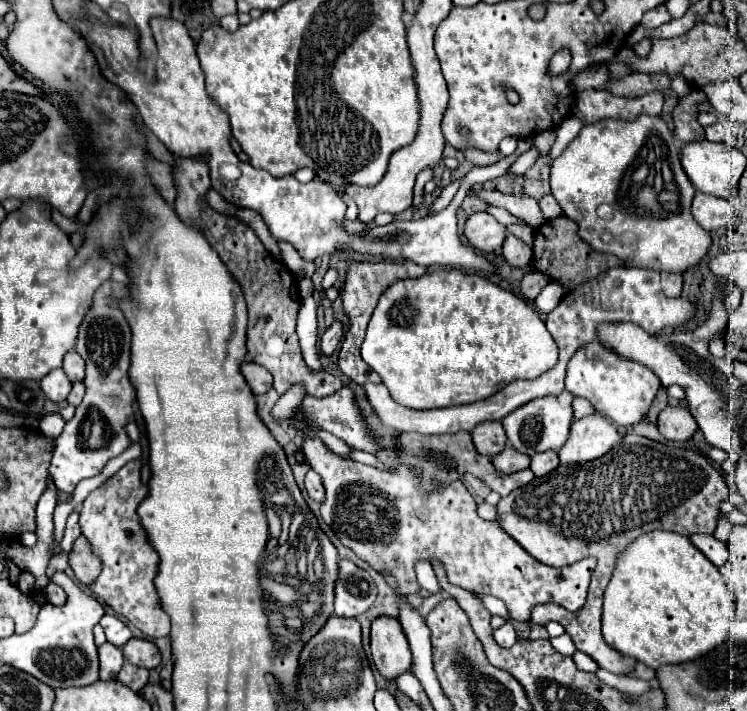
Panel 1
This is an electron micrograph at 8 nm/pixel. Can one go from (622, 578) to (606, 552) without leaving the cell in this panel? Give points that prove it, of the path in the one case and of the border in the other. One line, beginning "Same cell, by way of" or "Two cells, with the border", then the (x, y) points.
Two cells, with the border (601, 629), (604, 594), (620, 554), (640, 536), (657, 530)

